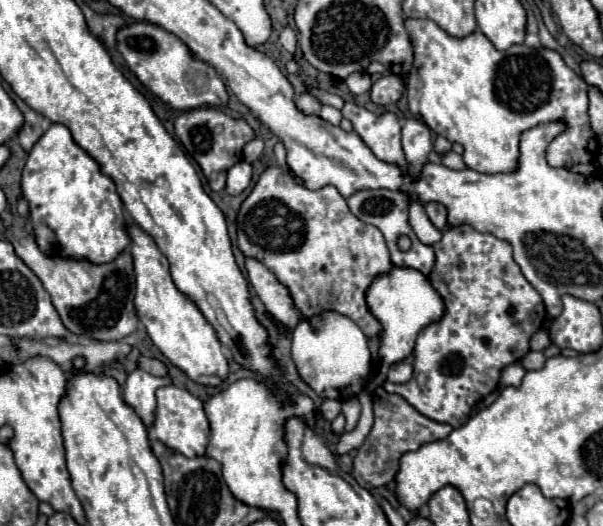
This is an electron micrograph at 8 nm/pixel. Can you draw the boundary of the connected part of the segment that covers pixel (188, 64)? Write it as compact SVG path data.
M131 23L119 29L117 51L121 53L127 67L135 73L135 77L173 109L195 109L205 105L217 107L227 103L225 83L219 75L215 75L215 69L203 61L193 59L181 39L153 23Z

